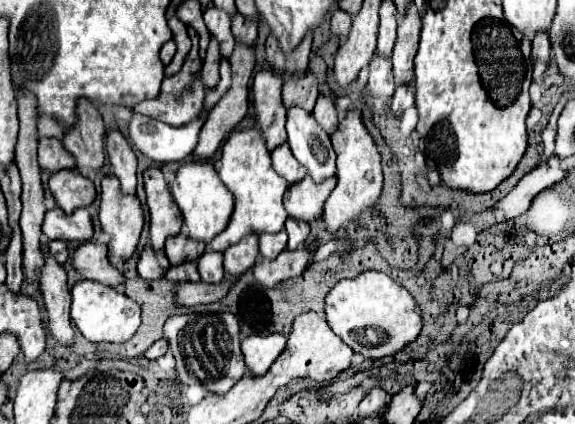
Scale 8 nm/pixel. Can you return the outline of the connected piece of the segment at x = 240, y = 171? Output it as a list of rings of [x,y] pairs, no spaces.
[[[252,128],[246,132],[232,132],[222,146],[222,160],[218,176],[222,178],[224,186],[234,194],[234,212],[230,224],[214,242],[210,242],[212,250],[224,252],[228,246],[240,242],[250,232],[254,234],[278,234],[286,222],[286,210],[282,206],[282,196],[288,188],[288,182],[282,180],[270,164],[270,152],[266,150],[266,142],[262,134]]]

